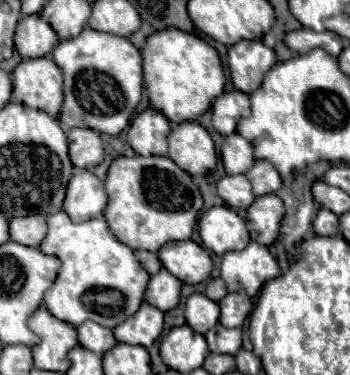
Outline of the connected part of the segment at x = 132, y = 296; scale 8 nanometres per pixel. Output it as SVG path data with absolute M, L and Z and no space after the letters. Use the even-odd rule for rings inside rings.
M57 211L47 217L47 225L49 225L49 231L47 231L47 237L41 241L39 249L47 255L57 255L61 259L59 275L53 287L45 293L45 305L51 311L51 315L55 315L65 323L71 323L73 327L79 327L83 321L91 319L113 329L139 309L145 287L149 283L149 275L147 271L143 271L141 263L135 259L133 249L121 243L111 233L103 217L89 219L87 223L73 223L65 211ZM97 287L113 289L123 295L123 305L113 311L113 317L87 309L85 303L81 301L81 297L89 289L97 289Z

